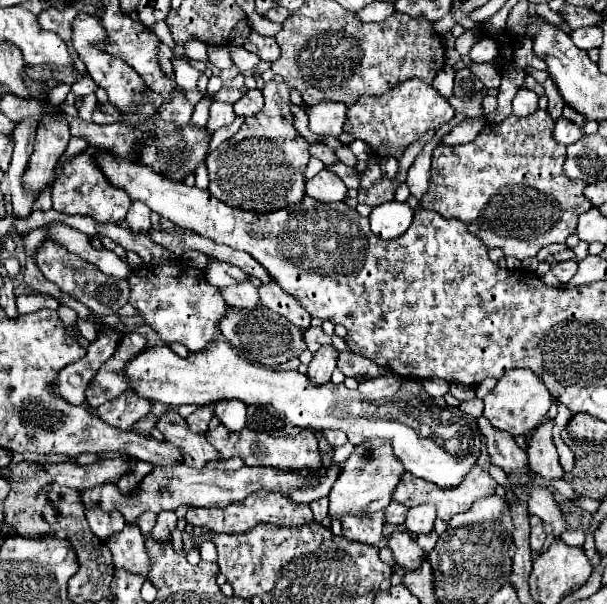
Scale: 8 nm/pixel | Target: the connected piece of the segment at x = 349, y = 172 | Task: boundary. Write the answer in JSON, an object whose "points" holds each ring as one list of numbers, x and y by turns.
{"points":[[333,163,333,165,327,165,327,169,335,171,335,175,339,175,339,179,343,179,347,187,359,189,359,173,353,167,347,167,343,163]]}

